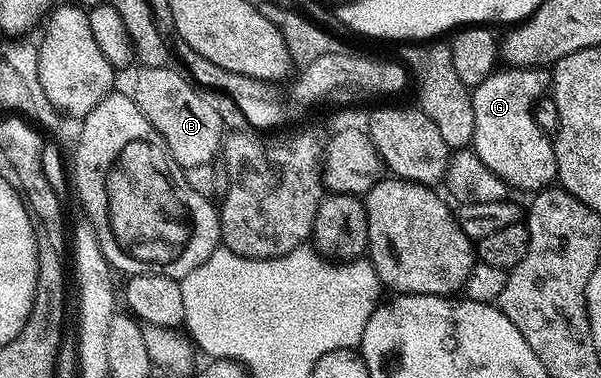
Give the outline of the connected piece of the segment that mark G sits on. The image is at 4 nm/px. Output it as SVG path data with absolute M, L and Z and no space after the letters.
M515 68L497 69L482 84L471 87L472 107L474 108L474 136L471 149L477 156L503 180L510 188L516 186L520 190L532 190L539 192L551 187L557 181L556 177L556 153L552 147L553 139L544 135L542 127L536 123L536 118L531 114L532 101L535 98L545 97L550 86L550 74L547 69L533 68L530 70L517 70Z

